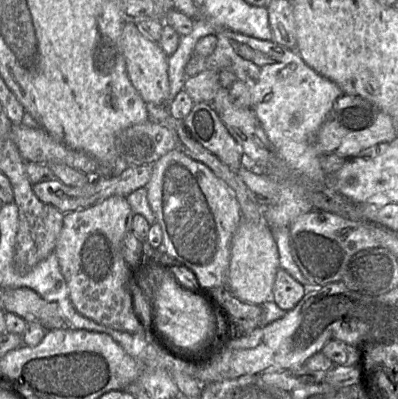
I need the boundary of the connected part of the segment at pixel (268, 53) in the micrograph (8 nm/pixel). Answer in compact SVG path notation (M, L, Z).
M226 28L218 31L217 45L212 54L207 57L193 54L185 67L185 76L188 79L204 70L220 72L223 69L232 70L238 79L248 85L252 95L251 109L259 119L274 149L285 163L300 174L302 179L308 179L315 184L331 184L332 178L326 177L321 168L322 155L317 150L315 141L319 129L331 113L335 102L343 95L340 87L311 68L296 49L289 49L273 40L258 39Z

